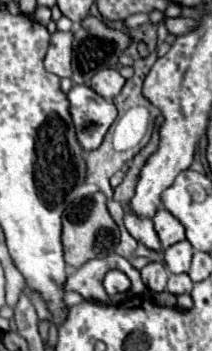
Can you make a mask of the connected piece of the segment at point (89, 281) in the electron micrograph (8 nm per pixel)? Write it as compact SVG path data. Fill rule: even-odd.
M110 254L104 258L96 258L96 260L88 260L84 266L80 266L78 270L70 272L66 288L68 290L76 290L78 294L82 294L86 300L90 302L110 303L110 298L104 291L103 280L108 270L118 268L122 270L128 278L130 278L133 295L149 295L149 289L140 278L140 272L122 256L118 254Z

